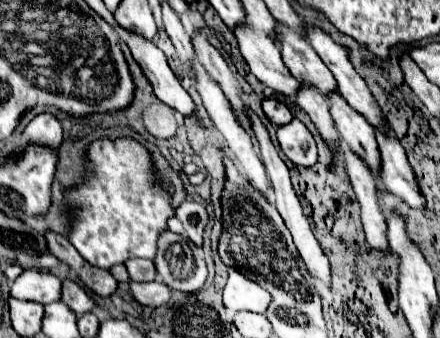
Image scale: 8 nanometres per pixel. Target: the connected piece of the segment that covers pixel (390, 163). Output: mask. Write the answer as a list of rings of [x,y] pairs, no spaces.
[[[374,129],[374,135],[380,145],[380,183],[384,183],[384,187],[398,195],[408,207],[422,209],[424,197],[420,195],[412,167],[406,159],[404,147],[396,139],[396,133],[392,131],[388,135],[380,135],[380,131]]]

